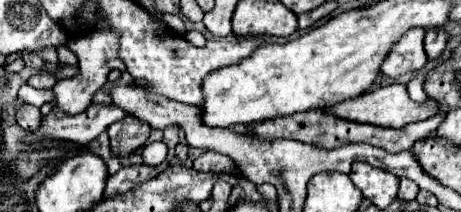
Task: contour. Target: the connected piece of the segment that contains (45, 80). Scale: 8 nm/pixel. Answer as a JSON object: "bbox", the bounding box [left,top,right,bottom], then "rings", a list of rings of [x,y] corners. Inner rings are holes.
{"bbox":[28,71,56,89],"rings":[[[46,71],[36,73],[36,75],[32,75],[32,77],[28,79],[28,85],[34,87],[34,89],[50,89],[50,85],[54,85],[56,82],[54,75],[52,75],[52,73],[46,73]]]}

